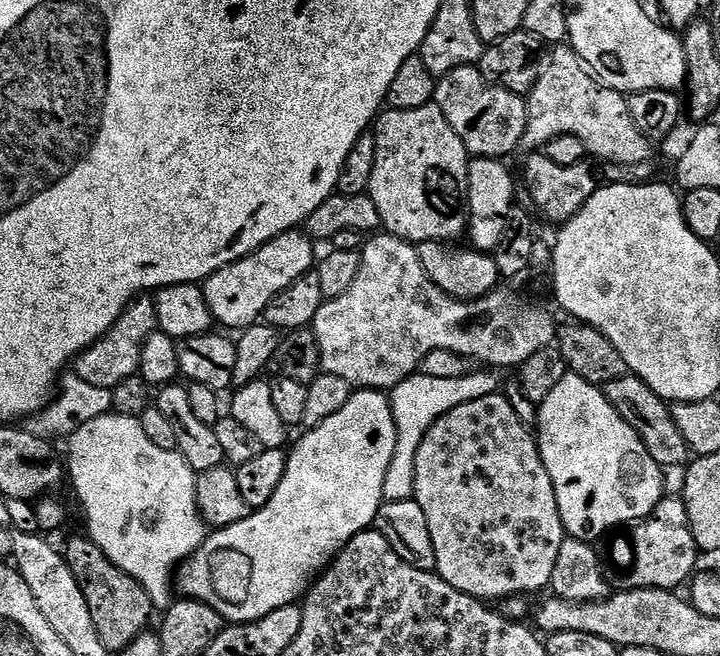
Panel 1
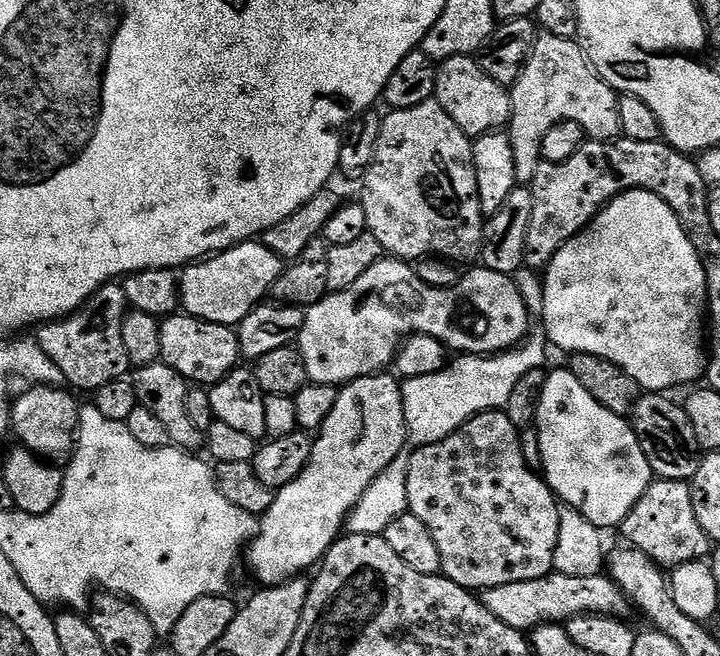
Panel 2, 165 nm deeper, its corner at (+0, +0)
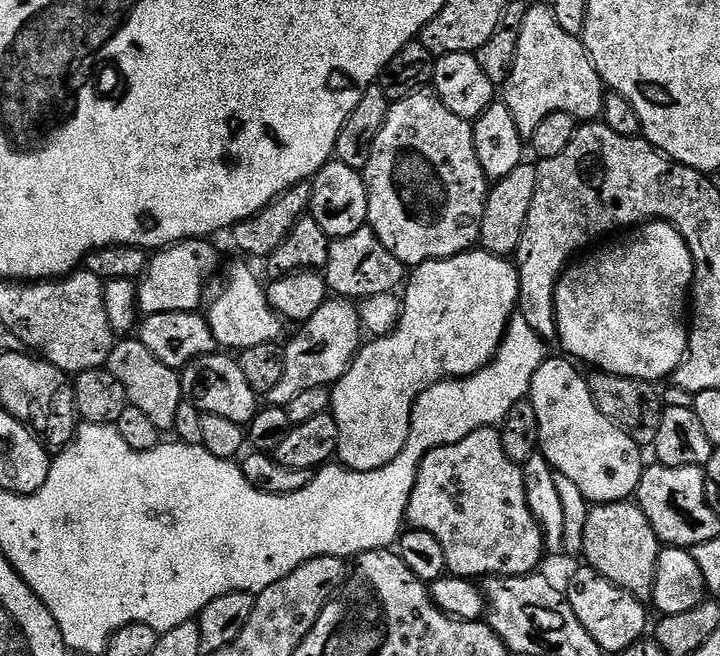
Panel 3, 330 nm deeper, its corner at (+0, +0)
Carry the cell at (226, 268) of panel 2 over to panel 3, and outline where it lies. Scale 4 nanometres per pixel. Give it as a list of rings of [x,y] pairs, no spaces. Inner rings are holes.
[[[207,239],[184,240],[181,244],[171,244],[169,248],[159,249],[149,259],[148,268],[138,281],[136,289],[136,306],[144,316],[154,314],[170,314],[171,312],[194,312],[201,306],[200,299],[204,296],[204,287],[208,284],[208,279],[216,272],[220,260],[216,257],[216,252],[211,248]]]

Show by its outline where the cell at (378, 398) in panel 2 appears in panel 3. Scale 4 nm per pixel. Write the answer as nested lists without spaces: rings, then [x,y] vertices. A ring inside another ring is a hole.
[[[473,250],[463,252],[457,256],[451,256],[445,260],[431,260],[425,264],[415,265],[407,277],[406,287],[402,292],[400,321],[396,323],[396,329],[389,332],[387,336],[369,339],[352,360],[351,368],[346,370],[346,374],[331,389],[330,414],[334,418],[334,422],[338,422],[336,456],[339,463],[347,468],[349,472],[369,472],[394,462],[394,458],[398,458],[398,454],[402,454],[402,446],[406,446],[406,438],[410,438],[410,418],[412,417],[414,402],[430,386],[449,378],[473,376],[478,369],[484,368],[489,364],[493,356],[496,355],[496,351],[500,349],[500,342],[504,339],[504,329],[508,326],[508,319],[517,311],[519,298],[520,291],[518,290],[516,265],[511,259],[502,256],[491,256],[490,253],[483,250]]]

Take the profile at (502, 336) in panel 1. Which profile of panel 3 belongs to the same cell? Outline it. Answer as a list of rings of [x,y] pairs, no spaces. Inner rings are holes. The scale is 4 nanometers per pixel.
[[[329,298],[322,306],[322,310],[318,310],[318,314],[314,314],[314,318],[310,318],[306,323],[299,325],[297,332],[300,333],[289,344],[283,345],[282,378],[279,379],[278,386],[274,386],[274,390],[270,390],[266,394],[269,405],[286,406],[297,394],[302,394],[306,390],[334,386],[346,374],[346,370],[351,368],[352,360],[362,347],[362,339],[360,340],[362,329],[357,305],[343,298]]]

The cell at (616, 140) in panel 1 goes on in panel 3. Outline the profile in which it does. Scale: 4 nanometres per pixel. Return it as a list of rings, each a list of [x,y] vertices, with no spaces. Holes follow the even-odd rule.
[[[547,3],[532,4],[522,18],[522,34],[518,34],[518,54],[514,70],[502,86],[502,103],[510,110],[518,134],[531,138],[538,122],[550,114],[570,114],[578,122],[596,122],[604,114],[606,85],[592,65],[588,49],[581,37],[566,34]]]

